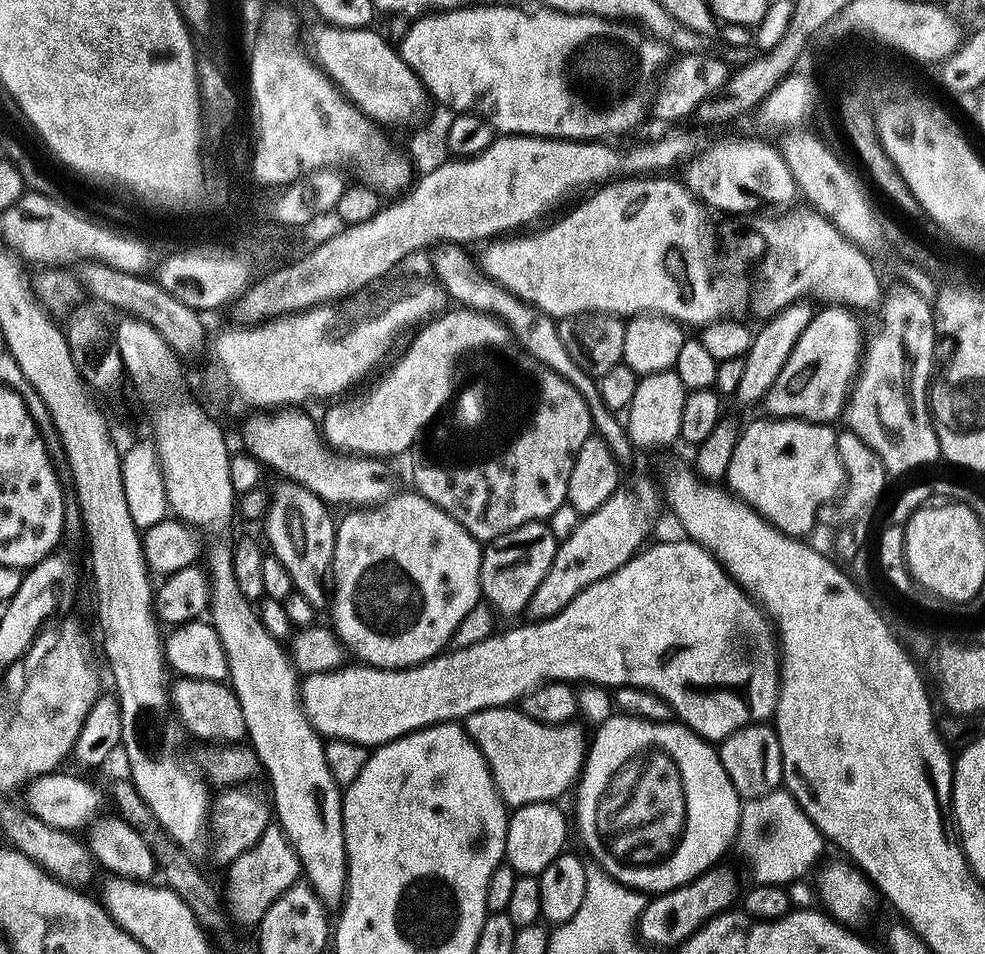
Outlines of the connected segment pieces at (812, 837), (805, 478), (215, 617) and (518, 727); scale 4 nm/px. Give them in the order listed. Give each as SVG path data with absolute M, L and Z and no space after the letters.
M777 790L759 796L753 800L744 800L740 810L740 830L738 833L739 843L744 843L744 856L752 863L752 872L755 883L758 884L779 884L788 886L791 880L807 874L812 866L812 860L820 856L820 851L826 848L826 841L820 835L820 831L810 822L810 818L798 806L798 802L786 790Z
M795 418L764 420L756 420L748 429L745 427L741 431L740 439L734 446L734 454L728 463L727 487L777 528L787 529L792 534L811 533L818 520L820 505L829 503L841 491L844 482L842 448L836 445L835 427L827 423L812 424L809 420Z
M220 540L208 548L208 568L206 575L210 581L210 623L216 629L218 638L226 650L230 687L242 706L244 731L247 743L260 759L261 767L272 782L274 816L284 835L289 837L300 859L303 879L316 893L317 900L325 909L339 909L344 903L348 890L348 855L344 837L344 802L341 785L330 774L324 753L325 741L316 733L304 716L300 707L298 672L293 667L289 653L280 649L280 644L264 629L262 621L256 617L253 605L239 592L234 576L233 549Z
M516 706L487 708L466 718L466 731L473 740L492 748L483 749L484 759L492 770L496 790L505 805L513 809L523 804L556 802L564 791L580 779L586 755L586 736L576 722L545 724L534 720Z

